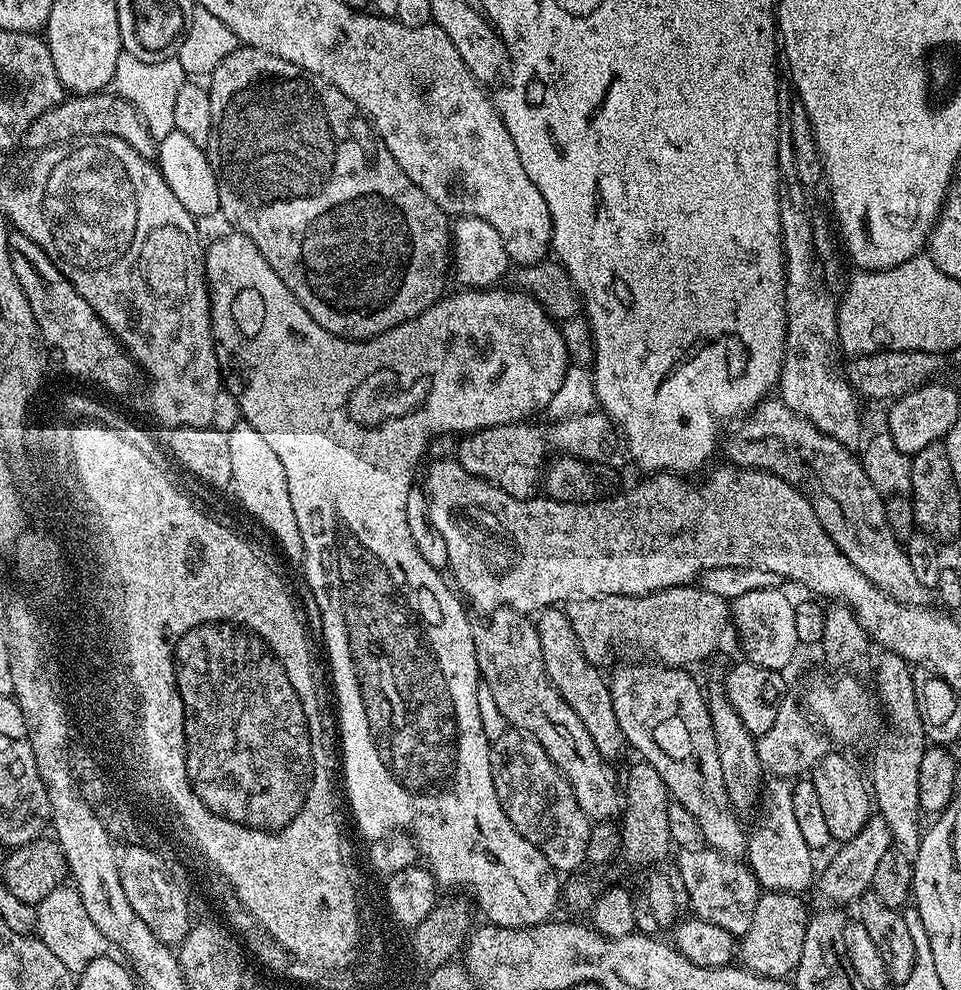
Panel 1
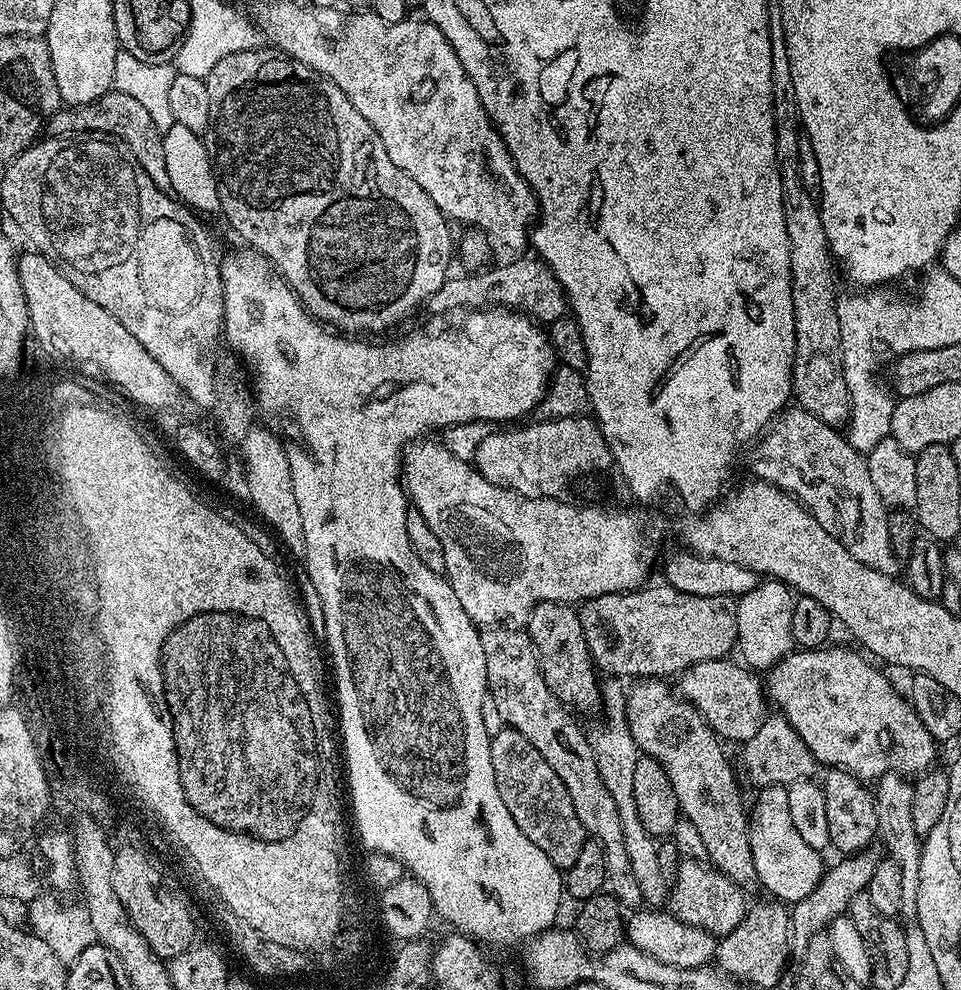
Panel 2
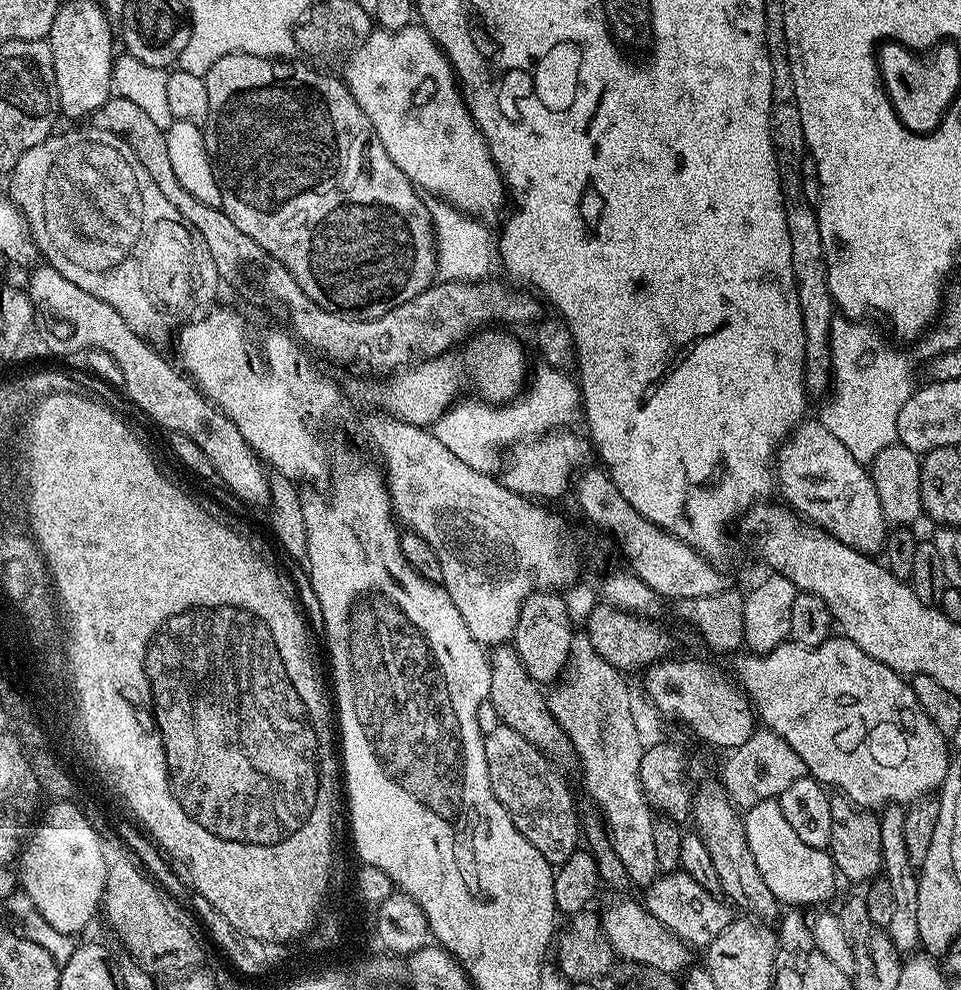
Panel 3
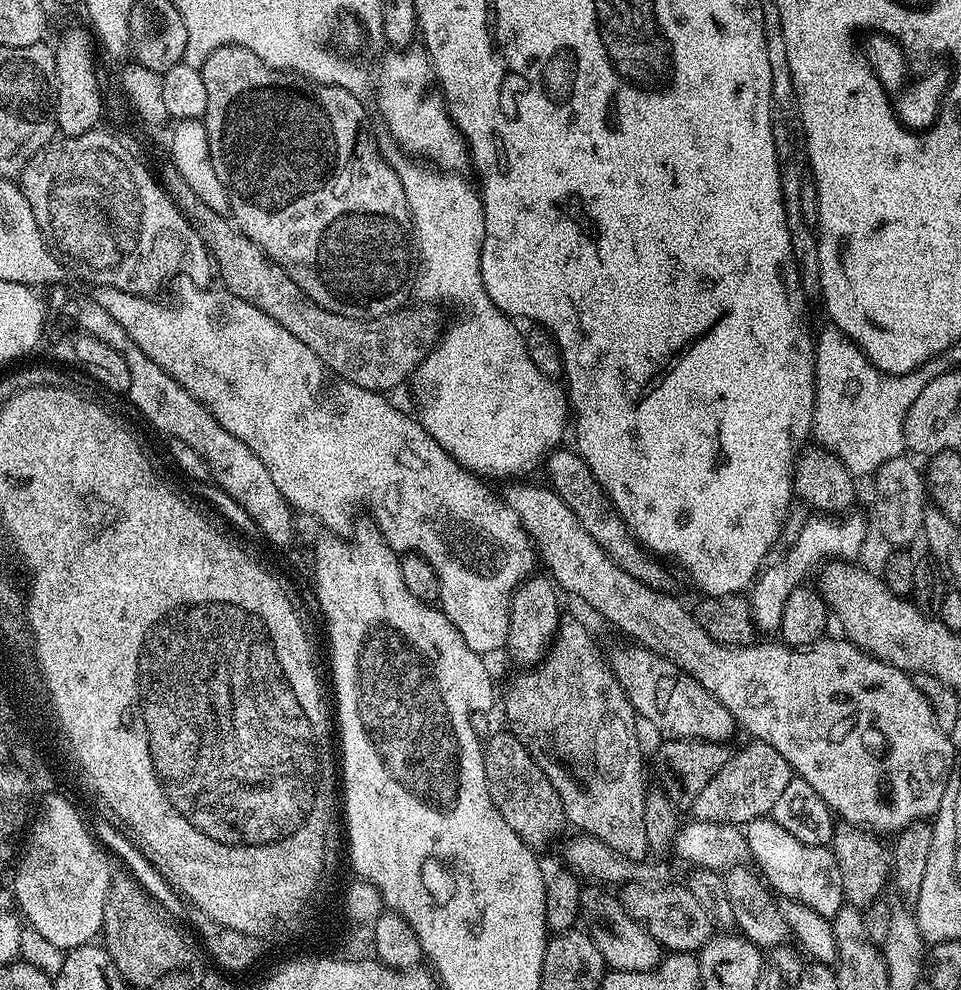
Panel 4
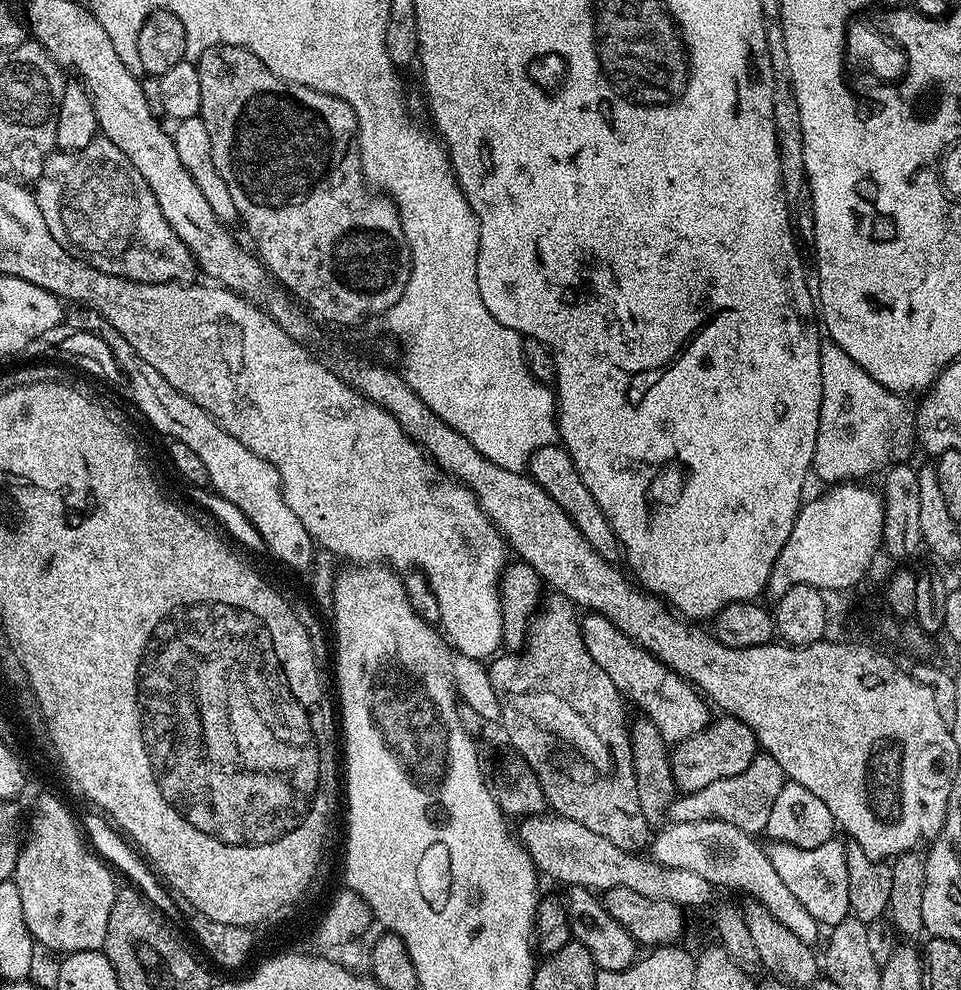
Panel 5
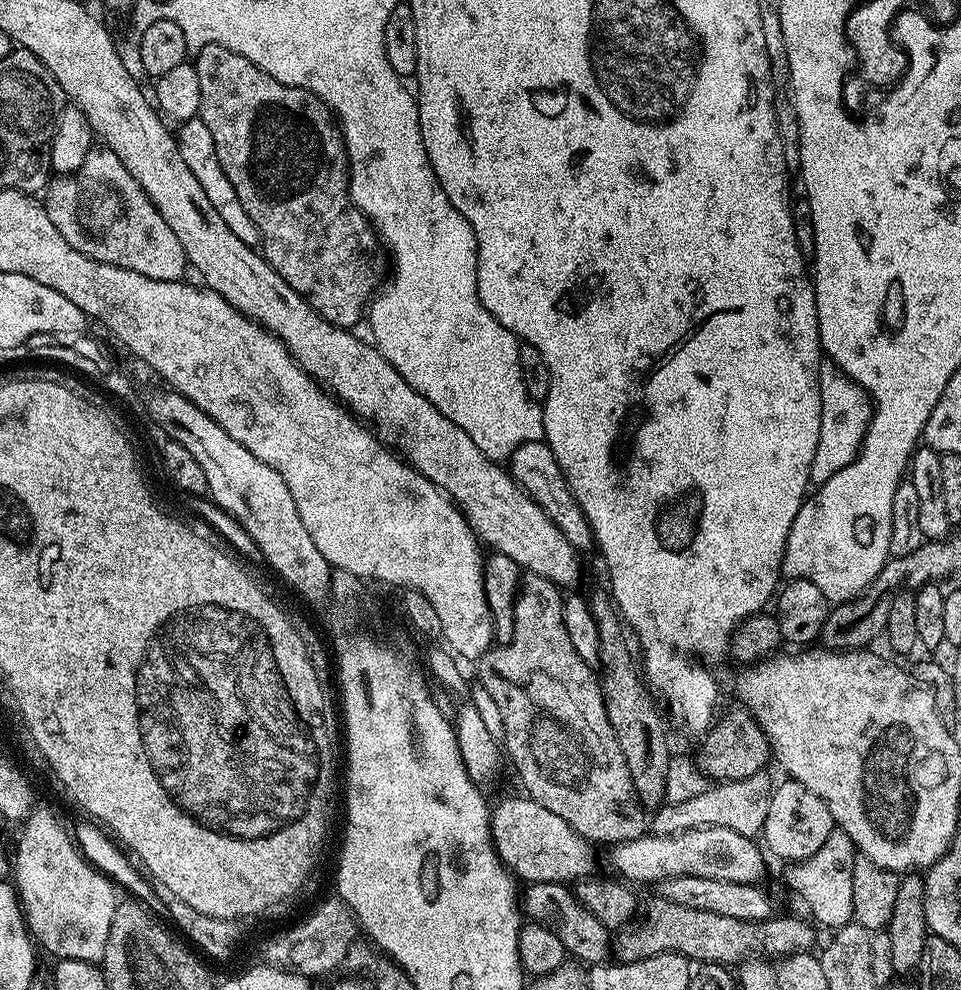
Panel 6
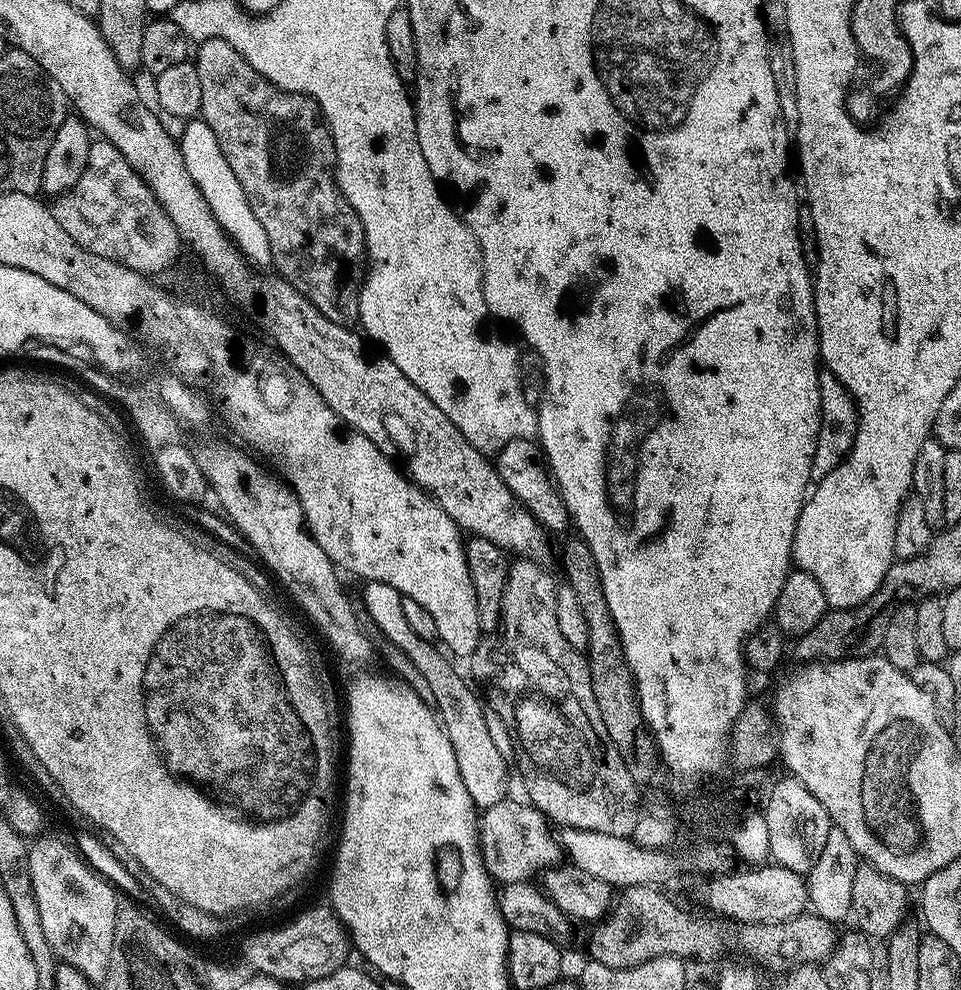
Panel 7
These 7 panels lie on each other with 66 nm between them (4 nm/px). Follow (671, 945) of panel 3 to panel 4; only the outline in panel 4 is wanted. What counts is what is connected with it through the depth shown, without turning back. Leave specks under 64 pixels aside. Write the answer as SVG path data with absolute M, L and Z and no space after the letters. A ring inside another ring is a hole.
M584 886L580 890L580 920L594 946L602 950L602 958L609 969L618 972L648 972L662 959L660 944L629 914L607 887Z

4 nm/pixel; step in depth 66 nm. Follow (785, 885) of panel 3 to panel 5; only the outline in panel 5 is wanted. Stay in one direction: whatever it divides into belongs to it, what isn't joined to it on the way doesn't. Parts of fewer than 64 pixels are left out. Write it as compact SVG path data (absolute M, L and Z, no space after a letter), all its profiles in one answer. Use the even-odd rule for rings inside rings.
M833 838L822 842L822 846L813 848L799 848L793 844L782 844L772 842L767 845L767 854L770 862L774 864L774 869L783 884L806 906L806 911L810 917L814 918L821 926L831 926L842 922L849 916L850 906L850 877L846 874L846 844L843 839Z

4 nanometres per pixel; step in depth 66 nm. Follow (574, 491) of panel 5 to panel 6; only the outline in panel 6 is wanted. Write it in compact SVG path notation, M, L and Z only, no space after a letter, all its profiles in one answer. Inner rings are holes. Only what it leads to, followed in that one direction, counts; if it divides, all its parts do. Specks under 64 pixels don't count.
M543 439L526 442L522 446L518 446L518 450L512 452L511 464L512 479L528 493L534 503L542 506L544 513L562 530L562 534L566 538L566 542L570 542L570 546L574 546L576 551L581 554L587 553L587 548L591 549L594 544L592 528L586 522L586 514L582 514L570 486L554 458L554 450L550 450L550 446Z

